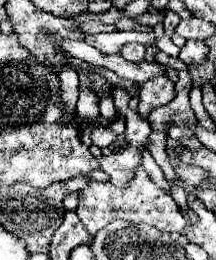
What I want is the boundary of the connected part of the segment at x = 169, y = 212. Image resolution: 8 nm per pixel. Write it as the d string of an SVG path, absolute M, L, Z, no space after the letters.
M141 167L135 171L135 177L123 189L115 187L111 181L107 181L107 183L89 181L89 187L79 195L77 217L81 219L81 223L85 225L85 229L91 235L97 235L97 231L101 231L113 219L125 219L129 223L149 223L167 233L183 231L183 227L187 223L185 217L181 215L177 203L173 201L173 197L167 195L165 191L159 191Z

